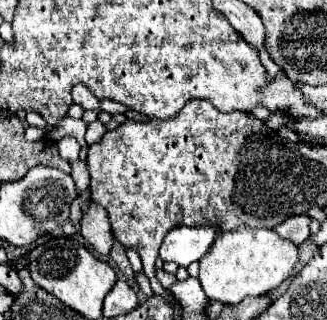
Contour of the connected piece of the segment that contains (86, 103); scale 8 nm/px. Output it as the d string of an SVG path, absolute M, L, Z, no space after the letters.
M83 84L73 86L73 92L71 94L73 94L73 102L79 104L83 110L99 110L99 100Z

